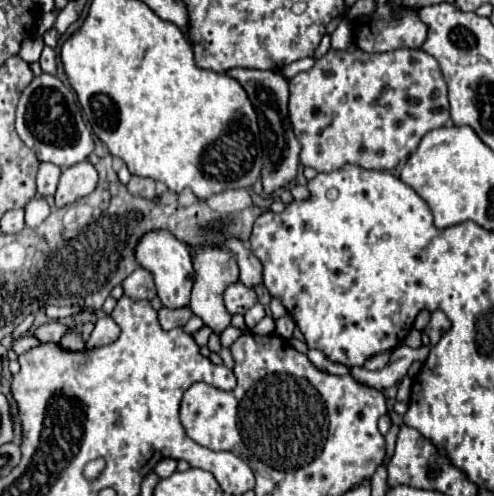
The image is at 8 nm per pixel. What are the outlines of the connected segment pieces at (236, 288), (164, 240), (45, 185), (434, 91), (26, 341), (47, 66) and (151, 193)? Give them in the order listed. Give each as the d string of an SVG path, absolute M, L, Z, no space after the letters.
M241 281L233 283L231 287L227 287L225 291L225 307L227 311L233 313L245 313L247 309L251 309L257 303L257 295L251 287L245 287Z
M163 229L147 231L147 235L143 235L143 239L139 239L135 247L135 259L143 269L147 269L153 275L157 295L165 307L177 309L177 307L189 305L189 295L193 287L193 281L191 281L193 261L191 261L191 251L183 241L175 239L171 231L163 231Z
M41 163L37 171L37 193L41 197L53 195L59 183L59 175L61 175L59 167L55 167L53 163Z
M329 49L309 71L297 73L293 79L289 79L289 117L293 123L293 131L301 143L301 163L305 167L313 167L317 171L335 171L341 169L343 165L351 163L351 165L359 165L363 169L377 169L377 171L389 171L393 167L397 167L399 161L403 161L405 157L409 157L409 153L415 151L415 147L419 145L419 141L423 139L423 135L427 135L427 131L435 129L435 127L443 127L449 121L449 101L447 101L447 83L441 75L439 63L427 55L425 51L419 49L395 49L395 51L387 51L387 53L365 53L361 49L355 49L353 53L349 51L337 51L337 49Z
M29 333L29 335L25 335L25 337L21 337L21 339L17 339L17 341L13 343L13 351L15 351L17 355L21 355L21 353L25 353L25 351L37 347L37 345L41 345L41 341L39 341L35 335Z
M45 46L42 53L41 59L39 59L39 65L45 73L51 73L55 75L57 73L57 53L54 48Z
M133 175L131 181L127 183L127 189L135 197L143 197L143 199L151 199L151 201L157 201L157 197L159 197L155 191L155 181L147 179L147 177Z

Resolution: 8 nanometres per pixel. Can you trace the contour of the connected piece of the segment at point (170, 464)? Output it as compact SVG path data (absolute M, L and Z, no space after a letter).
M163 459L163 461L157 463L155 473L157 473L159 477L169 477L169 475L175 473L175 469L177 469L177 461L175 461L175 459Z

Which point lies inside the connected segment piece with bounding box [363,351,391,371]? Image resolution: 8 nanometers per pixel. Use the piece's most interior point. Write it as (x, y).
(379, 361)

